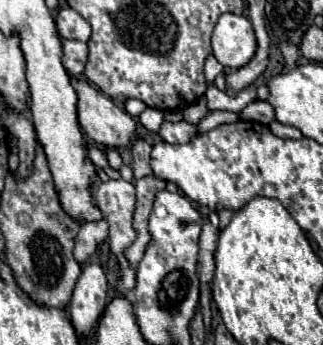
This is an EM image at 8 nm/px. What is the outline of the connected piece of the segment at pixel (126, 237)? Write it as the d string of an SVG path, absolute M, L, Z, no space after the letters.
M107 180L95 188L95 202L109 222L109 248L127 266L123 250L135 240L133 212L135 212L135 186L125 180Z

